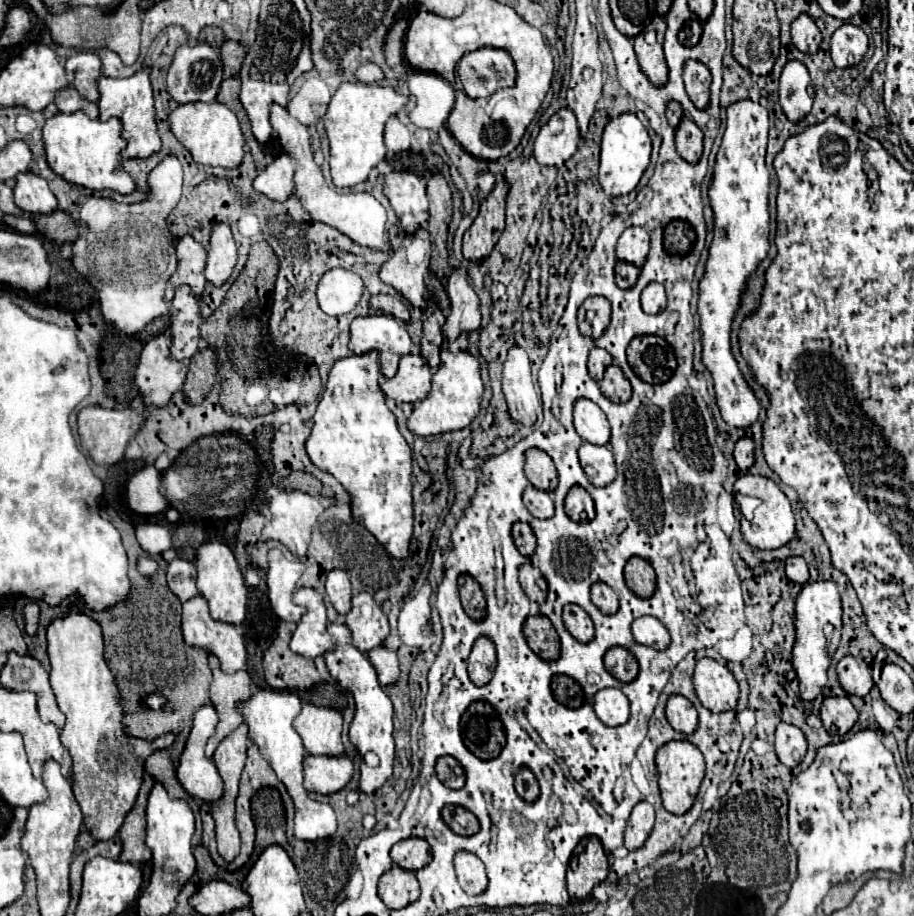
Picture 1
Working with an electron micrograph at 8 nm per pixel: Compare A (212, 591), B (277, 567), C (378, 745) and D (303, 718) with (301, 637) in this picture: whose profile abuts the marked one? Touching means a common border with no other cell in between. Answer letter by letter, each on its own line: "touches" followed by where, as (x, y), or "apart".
A: apart
B: touches (297, 605)
C: touches (331, 637)
D: apart

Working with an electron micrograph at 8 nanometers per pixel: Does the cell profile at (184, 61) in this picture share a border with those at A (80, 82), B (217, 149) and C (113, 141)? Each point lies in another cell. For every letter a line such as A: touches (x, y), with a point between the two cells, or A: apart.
A: apart
B: touches (197, 101)
C: apart

